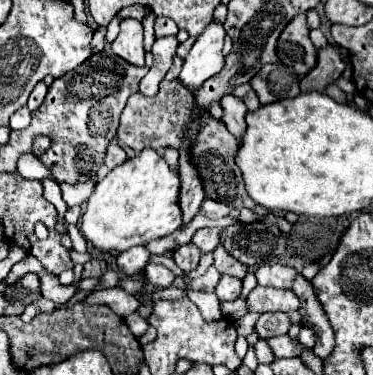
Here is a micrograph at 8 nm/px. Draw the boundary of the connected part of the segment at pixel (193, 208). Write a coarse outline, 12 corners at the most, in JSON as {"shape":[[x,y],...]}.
{"shape":[[179,150],[179,208],[187,226],[201,210],[203,184]]}

